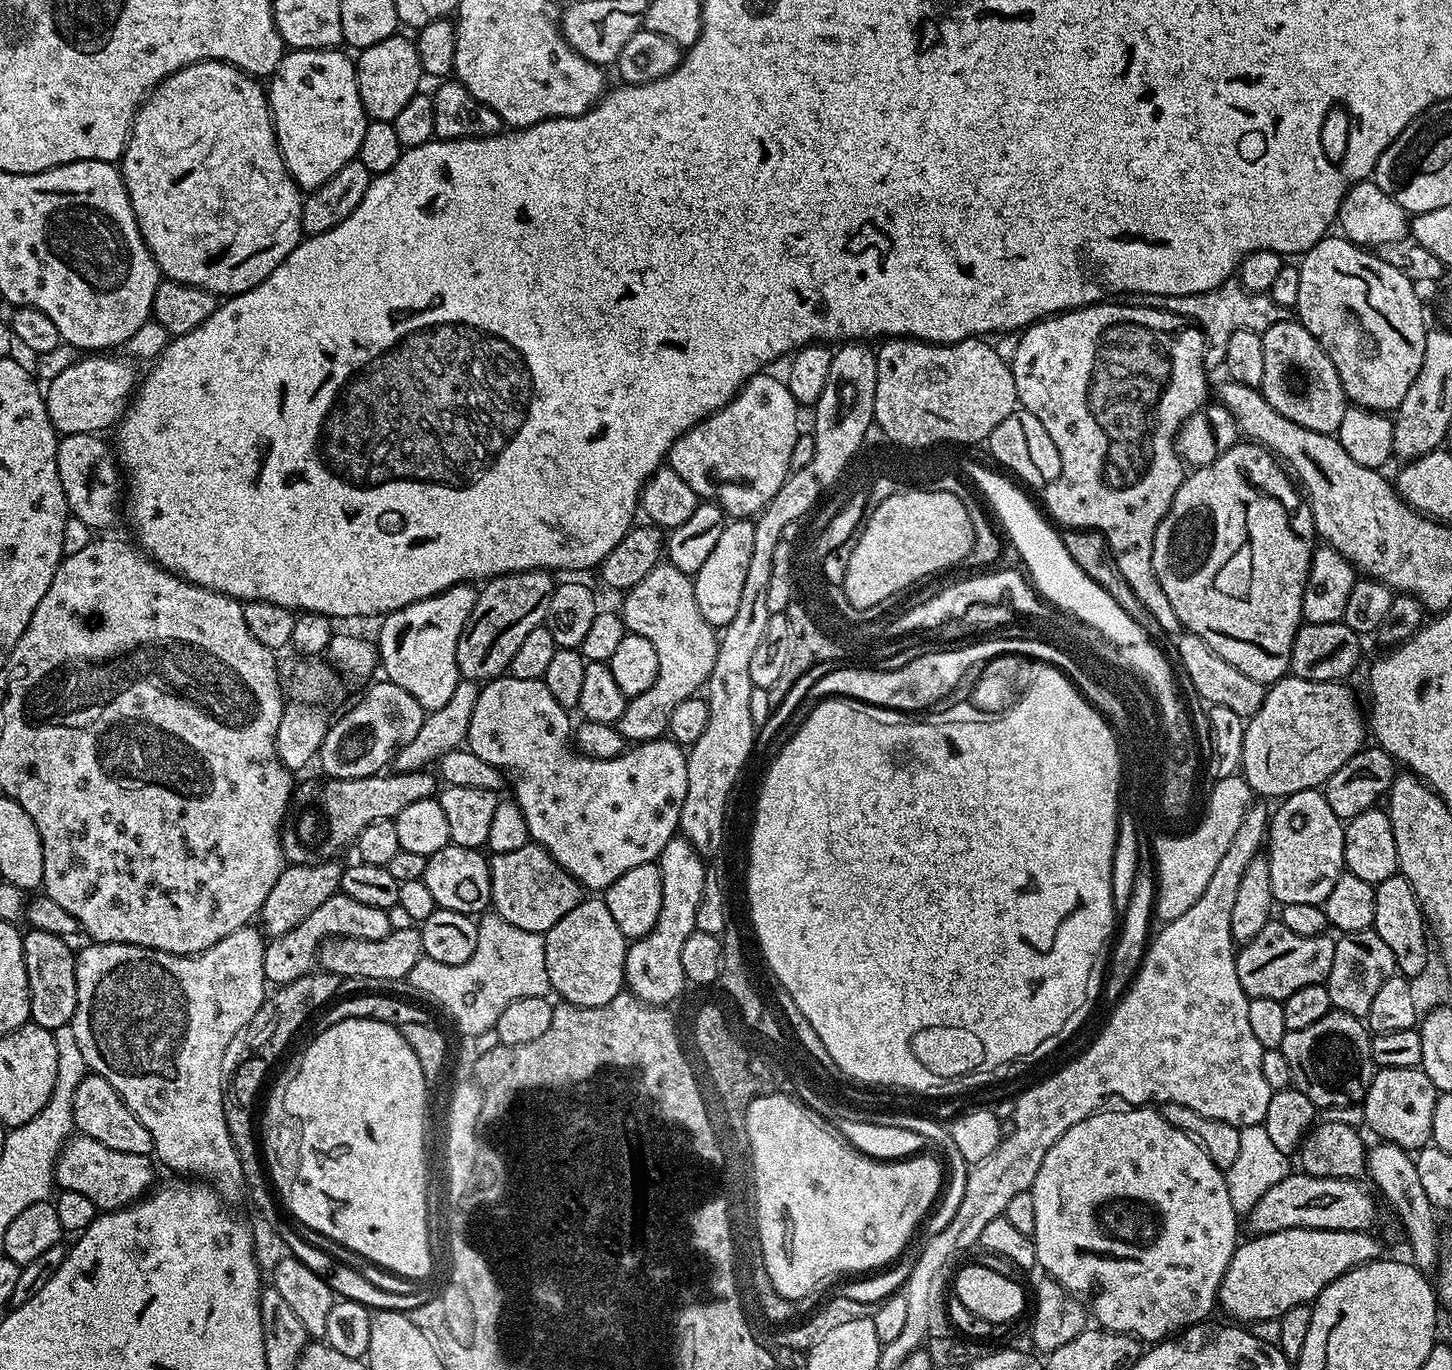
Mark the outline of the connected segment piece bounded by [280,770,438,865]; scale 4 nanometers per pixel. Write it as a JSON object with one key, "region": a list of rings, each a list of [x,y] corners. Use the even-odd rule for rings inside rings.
{"region":[[[389,771],[387,774],[334,780],[319,778],[295,785],[288,814],[280,830],[280,848],[285,861],[293,864],[321,864],[336,860],[344,847],[355,845],[358,834],[370,822],[395,820],[406,806],[435,797],[438,780],[431,771]]]}

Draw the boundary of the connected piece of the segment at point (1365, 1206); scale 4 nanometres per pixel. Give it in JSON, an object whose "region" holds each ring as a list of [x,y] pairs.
{"region":[[[1289,1174],[1282,1178],[1246,1214],[1249,1233],[1265,1236],[1291,1228],[1321,1228],[1322,1230],[1369,1231],[1376,1220],[1376,1200],[1356,1178]]]}

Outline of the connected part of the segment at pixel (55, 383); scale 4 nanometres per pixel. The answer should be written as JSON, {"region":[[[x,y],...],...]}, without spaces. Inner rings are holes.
{"region":[[[88,354],[77,359],[62,374],[47,381],[46,399],[50,422],[57,433],[70,434],[100,434],[103,428],[111,429],[124,414],[137,387],[138,372],[127,359],[115,360],[112,354]]]}

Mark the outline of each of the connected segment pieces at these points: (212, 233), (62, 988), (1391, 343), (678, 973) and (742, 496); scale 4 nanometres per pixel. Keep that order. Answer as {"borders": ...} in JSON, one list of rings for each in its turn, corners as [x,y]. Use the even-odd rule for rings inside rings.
{"borders":[[[[203,60],[170,74],[152,90],[137,110],[136,117],[132,119],[132,134],[128,137],[124,154],[118,161],[140,233],[161,273],[169,280],[198,286],[207,292],[216,293],[220,298],[236,296],[239,292],[248,292],[254,286],[258,286],[295,250],[304,232],[302,189],[296,185],[295,178],[282,158],[276,141],[276,128],[272,125],[272,110],[268,107],[268,93],[265,85],[260,84],[263,83],[257,77],[248,75],[232,64],[224,64],[221,60]]],[[[31,929],[23,933],[24,965],[28,979],[31,1023],[55,1029],[71,1025],[76,1009],[76,952],[69,941],[46,930]]],[[[1340,234],[1325,236],[1324,239],[1319,240],[1317,244],[1303,253],[1301,260],[1304,261],[1299,261],[1298,264],[1301,278],[1299,279],[1298,300],[1294,307],[1298,323],[1320,343],[1322,350],[1330,358],[1330,362],[1334,362],[1334,370],[1338,370],[1338,378],[1342,382],[1345,397],[1355,407],[1383,414],[1395,413],[1396,407],[1402,402],[1402,398],[1406,398],[1406,390],[1410,390],[1414,378],[1418,378],[1418,370],[1422,370],[1422,354],[1426,354],[1426,338],[1430,331],[1429,325],[1424,325],[1424,304],[1420,301],[1419,294],[1416,293],[1417,285],[1410,278],[1406,278],[1406,274],[1394,270],[1394,266],[1390,266],[1390,262],[1382,262],[1382,258],[1378,258],[1367,247],[1354,244]]],[[[676,834],[660,851],[658,863],[662,874],[662,910],[658,910],[658,922],[654,922],[654,930],[650,930],[650,934],[642,939],[629,943],[624,982],[627,991],[638,997],[643,1004],[668,1006],[686,988],[682,970],[682,942],[686,942],[686,938],[690,938],[690,934],[696,931],[698,902],[702,902],[706,879],[706,860],[696,853],[689,840]]],[[[767,371],[757,372],[755,376],[746,381],[735,398],[726,406],[722,406],[714,414],[710,414],[704,420],[699,420],[694,427],[686,434],[682,434],[674,442],[674,446],[668,451],[666,457],[667,467],[674,470],[674,474],[678,474],[678,478],[682,478],[682,482],[686,482],[686,486],[690,486],[690,490],[694,490],[694,494],[699,496],[701,501],[716,504],[729,517],[732,518],[752,518],[761,512],[763,508],[770,502],[770,498],[774,498],[774,494],[778,494],[778,490],[782,486],[782,482],[788,477],[788,473],[792,468],[790,462],[790,454],[794,454],[794,442],[798,435],[796,429],[796,411],[798,405],[794,397],[791,396],[790,390],[787,388],[785,381],[780,376],[768,376]]]]}

